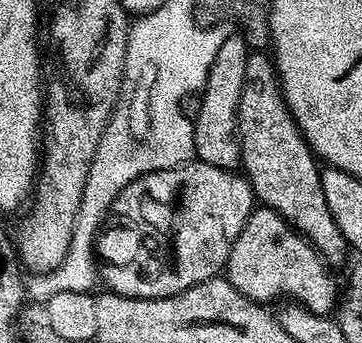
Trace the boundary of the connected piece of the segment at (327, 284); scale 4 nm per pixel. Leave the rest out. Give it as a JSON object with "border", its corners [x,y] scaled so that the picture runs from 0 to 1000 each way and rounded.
{"border":[[[727,601],[699,603],[680,659],[669,659],[669,682],[657,682],[635,729],[624,773],[624,810],[657,848],[680,857],[680,869],[710,886],[738,889],[740,875],[796,863],[785,869],[834,886],[845,904],[890,921],[917,921],[934,898],[934,851],[928,863],[928,816],[917,808],[917,793],[920,784],[898,770],[881,729],[834,679],[801,662],[754,606]]]}

